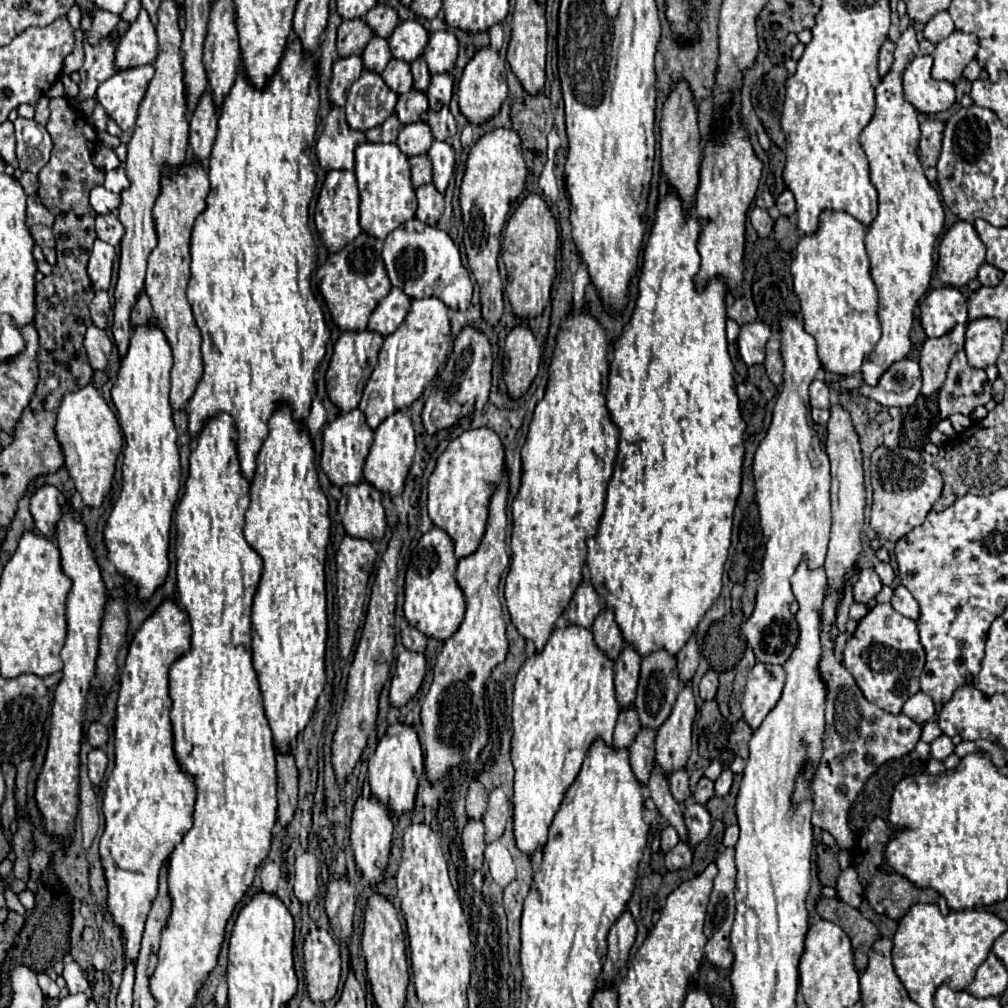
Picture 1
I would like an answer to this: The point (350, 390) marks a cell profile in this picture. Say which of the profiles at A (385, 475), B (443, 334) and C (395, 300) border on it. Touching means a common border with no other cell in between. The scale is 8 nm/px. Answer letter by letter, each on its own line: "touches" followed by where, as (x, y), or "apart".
A: apart
B: touches (371, 372)
C: touches (376, 331)

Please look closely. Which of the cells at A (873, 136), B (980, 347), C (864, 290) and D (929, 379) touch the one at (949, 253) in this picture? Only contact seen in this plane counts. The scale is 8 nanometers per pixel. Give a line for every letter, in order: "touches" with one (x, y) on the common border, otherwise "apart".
A: touches (935, 252)
B: apart
C: apart
D: apart

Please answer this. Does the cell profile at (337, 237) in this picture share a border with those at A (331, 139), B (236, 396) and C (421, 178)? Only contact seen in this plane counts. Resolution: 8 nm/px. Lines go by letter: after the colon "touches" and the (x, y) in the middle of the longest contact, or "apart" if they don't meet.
A: touches (340, 169)
B: touches (312, 227)
C: apart

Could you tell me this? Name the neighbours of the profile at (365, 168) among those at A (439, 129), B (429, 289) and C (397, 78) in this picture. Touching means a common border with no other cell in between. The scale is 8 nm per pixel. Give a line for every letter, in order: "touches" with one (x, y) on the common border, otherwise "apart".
A: apart
B: touches (398, 226)
C: apart

